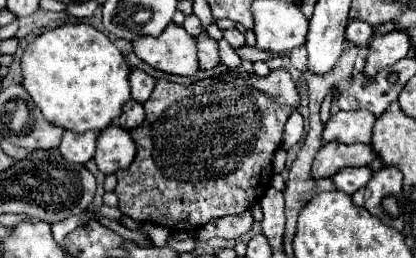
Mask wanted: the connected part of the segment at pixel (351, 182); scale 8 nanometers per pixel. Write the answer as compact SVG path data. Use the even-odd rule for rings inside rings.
M365 166L365 168L343 168L333 176L333 182L337 184L337 190L351 196L355 190L359 190L361 186L365 186L369 182L371 174L373 174L373 170L369 166Z

